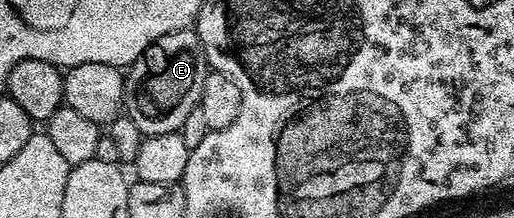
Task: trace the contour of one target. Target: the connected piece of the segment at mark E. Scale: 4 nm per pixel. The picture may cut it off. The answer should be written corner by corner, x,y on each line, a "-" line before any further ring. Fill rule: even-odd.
197,30
168,33
152,41
125,72
125,114
136,121
143,136
181,131
188,113
198,107
207,70
206,54

